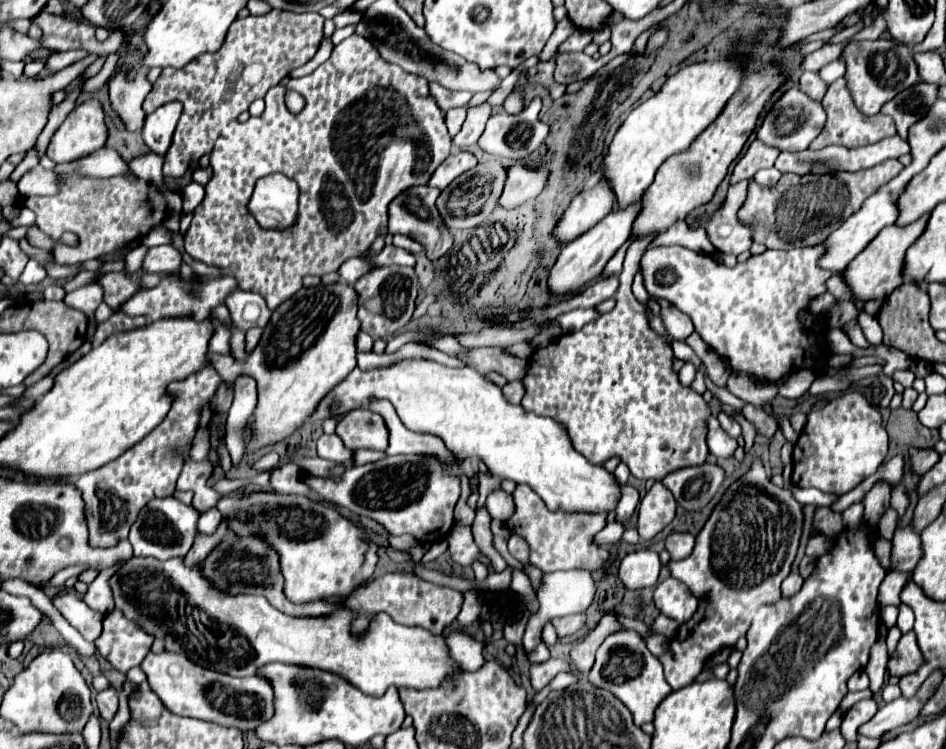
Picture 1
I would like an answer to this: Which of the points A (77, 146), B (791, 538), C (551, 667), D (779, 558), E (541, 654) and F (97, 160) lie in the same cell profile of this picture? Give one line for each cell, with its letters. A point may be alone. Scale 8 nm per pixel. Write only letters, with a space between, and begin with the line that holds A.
A
B D
C
E
F

